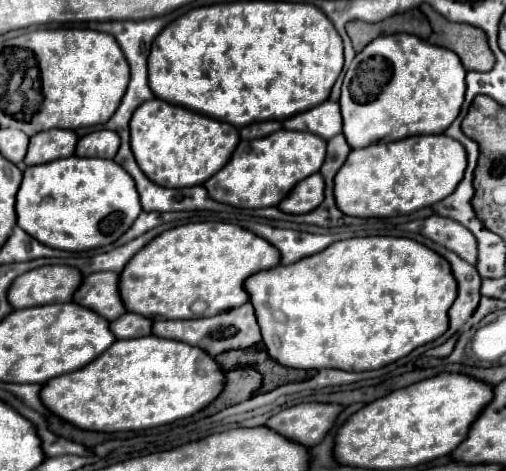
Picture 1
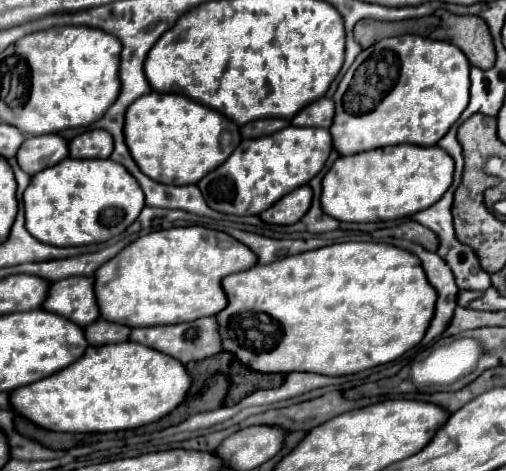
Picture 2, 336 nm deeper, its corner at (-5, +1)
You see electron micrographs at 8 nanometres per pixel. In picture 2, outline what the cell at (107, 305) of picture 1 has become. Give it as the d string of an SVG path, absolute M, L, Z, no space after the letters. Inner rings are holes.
M73 276L53 282L41 308L65 316L67 320L73 320L81 328L93 324L99 318L99 308L93 292L93 278Z

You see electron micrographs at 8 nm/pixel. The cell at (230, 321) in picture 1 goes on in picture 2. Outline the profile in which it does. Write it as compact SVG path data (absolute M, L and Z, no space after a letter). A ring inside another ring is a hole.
M215 316L209 318L199 318L193 322L183 322L183 324L173 324L173 326L145 326L145 328L133 328L129 334L129 340L149 346L157 352L163 352L167 356L177 358L181 364L187 364L191 360L205 360L213 354L221 352L221 342L219 342L219 332L217 332L217 320Z

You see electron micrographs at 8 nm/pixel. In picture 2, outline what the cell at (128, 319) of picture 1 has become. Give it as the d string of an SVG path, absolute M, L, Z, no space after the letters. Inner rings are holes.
M97 320L89 324L85 330L85 338L89 340L91 346L101 346L101 344L111 344L111 342L125 342L129 340L129 328L123 324L107 322L107 320Z

